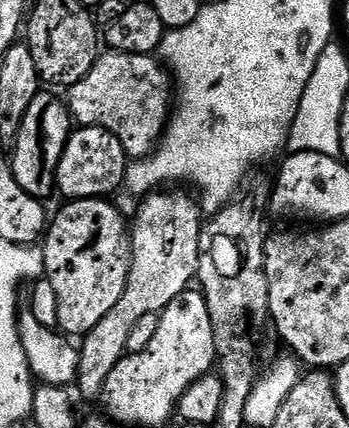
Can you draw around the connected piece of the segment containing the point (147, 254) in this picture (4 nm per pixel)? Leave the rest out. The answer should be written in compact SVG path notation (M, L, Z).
M155 191L141 198L139 205L142 206L134 221L132 217L130 270L124 295L120 295L120 303L116 303L116 307L112 307L80 341L76 389L86 397L101 398L112 367L127 354L128 334L136 327L136 322L144 315L161 314L176 295L187 292L195 284L204 214L193 196L174 192L178 191Z

